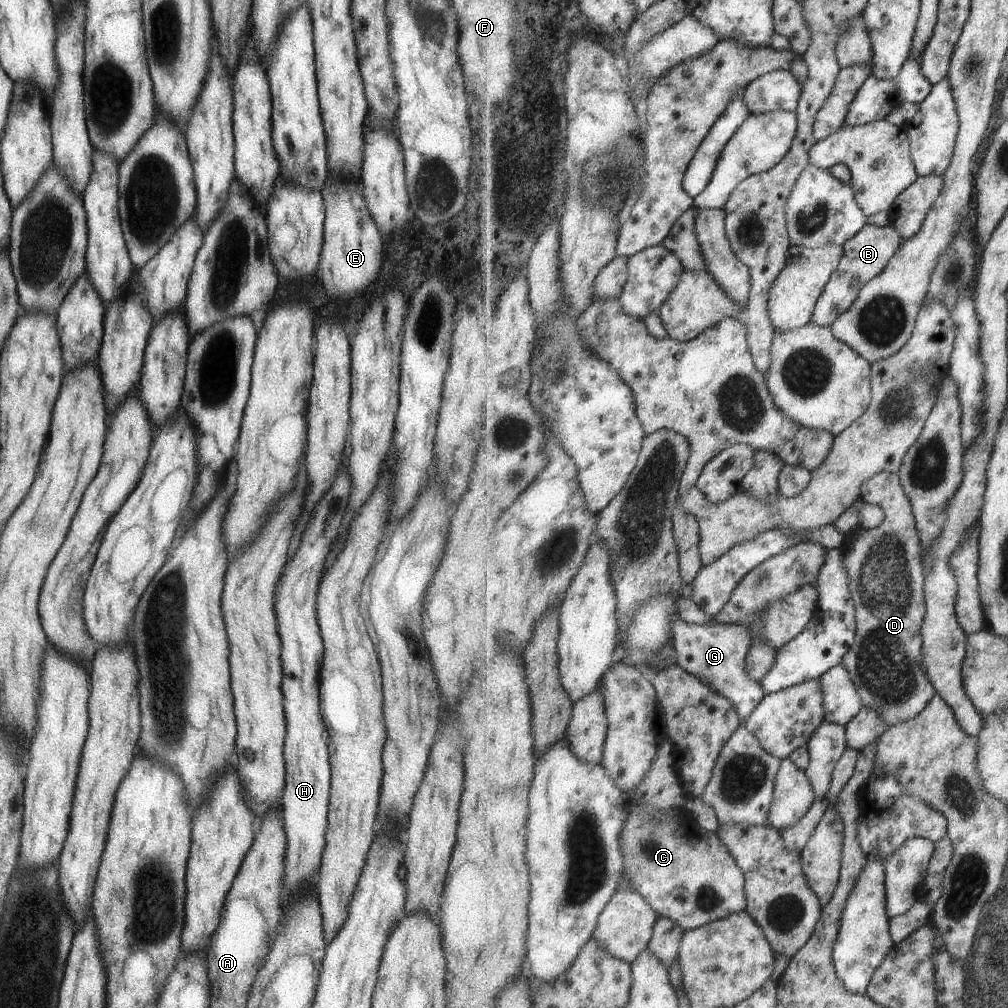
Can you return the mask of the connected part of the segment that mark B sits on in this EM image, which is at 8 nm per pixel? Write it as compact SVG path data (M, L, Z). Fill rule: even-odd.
M866 225L853 240L849 240L844 245L844 254L839 267L819 298L819 303L813 312L812 323L831 328L833 322L841 314L845 314L845 312L849 312L849 308L853 308L853 304L857 302L865 284L869 284L871 280L881 276L881 272L885 272L885 268L888 268L893 256L899 252L901 244L903 244L903 238L897 228L892 225L885 227Z

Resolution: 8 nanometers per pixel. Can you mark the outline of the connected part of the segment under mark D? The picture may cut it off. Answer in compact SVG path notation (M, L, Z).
M881 472L869 482L861 486L862 500L879 506L884 519L875 528L862 528L853 534L855 540L845 542L840 548L845 554L845 568L849 574L849 590L856 608L856 641L852 651L844 657L843 666L849 670L859 694L862 705L877 710L886 728L889 729L899 722L911 720L928 708L938 694L928 678L923 664L924 638L922 625L927 615L927 598L925 598L925 566L923 559L922 540L917 529L916 514L912 501L904 492L900 476L891 472Z

